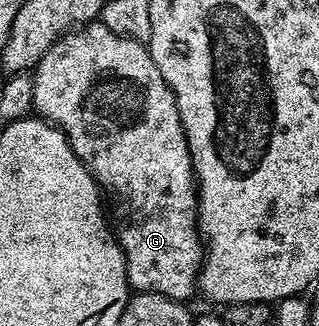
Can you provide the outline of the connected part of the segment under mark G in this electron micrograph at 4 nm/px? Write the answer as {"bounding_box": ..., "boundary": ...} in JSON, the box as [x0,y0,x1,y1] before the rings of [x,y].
{"bounding_box":[32,23,204,302],"boundary":[[[101,23],[80,25],[68,33],[62,34],[57,41],[48,47],[48,51],[32,70],[34,78],[34,107],[37,116],[64,131],[70,140],[74,153],[88,167],[94,180],[98,182],[103,194],[114,204],[112,209],[112,228],[118,238],[118,245],[126,260],[126,274],[130,280],[131,290],[140,293],[164,295],[173,301],[189,302],[189,297],[198,289],[198,273],[202,269],[204,256],[204,238],[198,227],[198,187],[194,175],[194,164],[190,158],[190,148],[186,142],[186,132],[180,123],[180,111],[176,107],[174,92],[168,87],[164,75],[160,75],[160,67],[152,59],[149,48],[143,42],[131,37],[121,37],[116,31],[108,31]]]}

